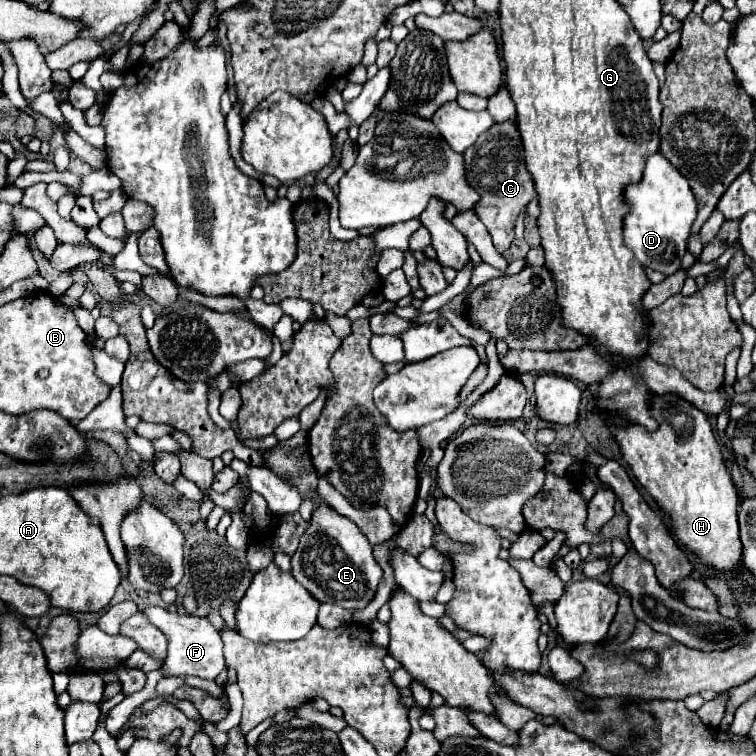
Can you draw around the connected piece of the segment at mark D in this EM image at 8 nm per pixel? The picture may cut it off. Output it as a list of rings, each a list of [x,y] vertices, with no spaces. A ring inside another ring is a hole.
[[[655,152],[645,162],[643,178],[625,188],[623,204],[629,208],[623,216],[625,246],[643,266],[659,270],[665,276],[677,272],[681,258],[687,252],[689,228],[697,216],[697,202],[689,182],[673,168],[669,160]]]

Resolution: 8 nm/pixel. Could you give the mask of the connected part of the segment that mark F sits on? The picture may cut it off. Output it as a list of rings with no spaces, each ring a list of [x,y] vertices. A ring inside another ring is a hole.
[[[147,606],[141,610],[141,614],[167,636],[169,656],[167,656],[167,664],[163,668],[163,674],[189,674],[189,676],[213,680],[225,668],[221,634],[215,626],[209,624],[207,618],[199,618],[193,614],[169,612],[161,606]]]

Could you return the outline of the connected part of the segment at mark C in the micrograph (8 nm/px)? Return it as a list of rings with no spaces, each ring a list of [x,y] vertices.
[[[513,122],[493,124],[485,134],[481,134],[481,138],[477,138],[473,146],[465,150],[463,156],[465,156],[465,178],[469,186],[473,186],[475,192],[479,192],[481,196],[475,206],[475,214],[491,234],[497,252],[503,254],[509,250],[515,238],[513,234],[515,220],[535,196],[535,184],[525,168],[523,144],[517,126]]]

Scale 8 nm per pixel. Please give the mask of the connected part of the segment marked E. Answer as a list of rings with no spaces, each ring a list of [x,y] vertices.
[[[317,506],[309,528],[291,556],[291,574],[301,586],[305,586],[305,590],[309,590],[309,594],[313,594],[315,600],[355,610],[365,608],[373,598],[383,570],[373,558],[369,540],[353,520],[331,510],[329,506]]]

